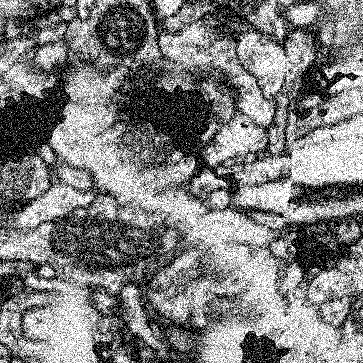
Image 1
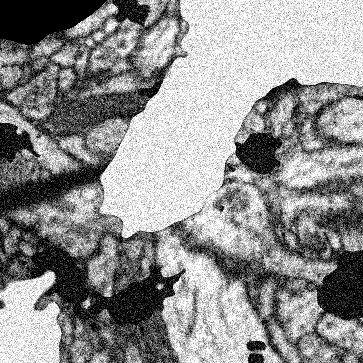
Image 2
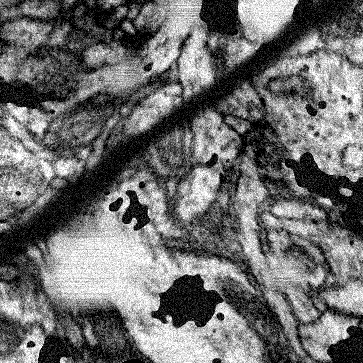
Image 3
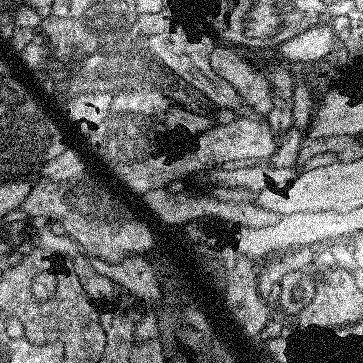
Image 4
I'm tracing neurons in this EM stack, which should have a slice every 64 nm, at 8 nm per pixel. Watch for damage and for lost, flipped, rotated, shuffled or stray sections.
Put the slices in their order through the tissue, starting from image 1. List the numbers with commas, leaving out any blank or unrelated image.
1, 4, 2, 3

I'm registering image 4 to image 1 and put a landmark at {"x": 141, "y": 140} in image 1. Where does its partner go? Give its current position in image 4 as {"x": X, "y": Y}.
{"x": 120, "y": 137}

